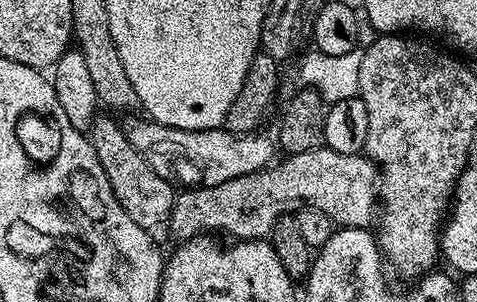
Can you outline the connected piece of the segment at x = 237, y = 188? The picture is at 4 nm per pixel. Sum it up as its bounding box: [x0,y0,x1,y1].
[167,145,379,241]

